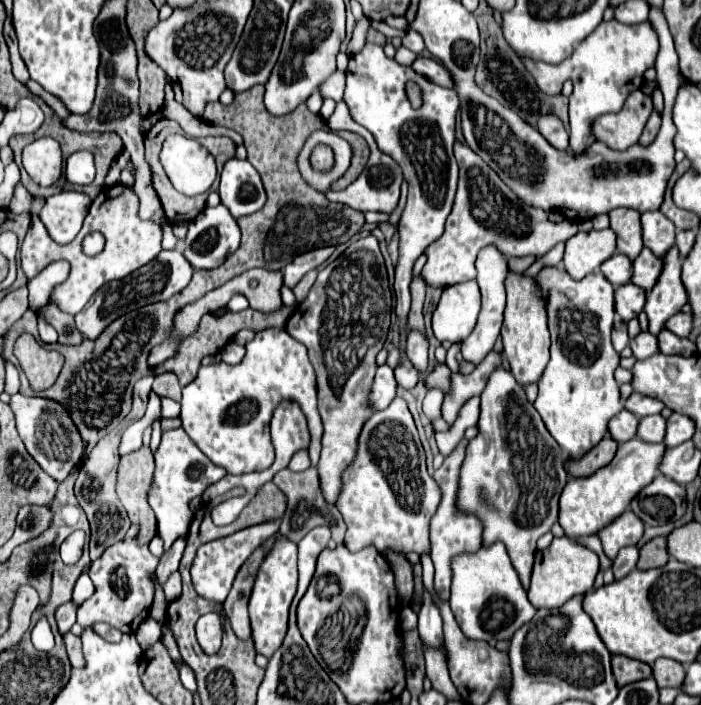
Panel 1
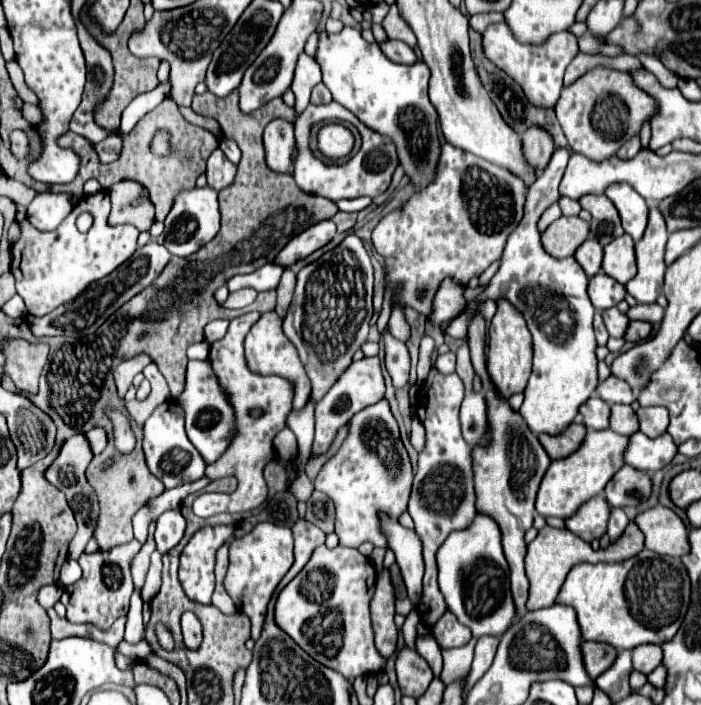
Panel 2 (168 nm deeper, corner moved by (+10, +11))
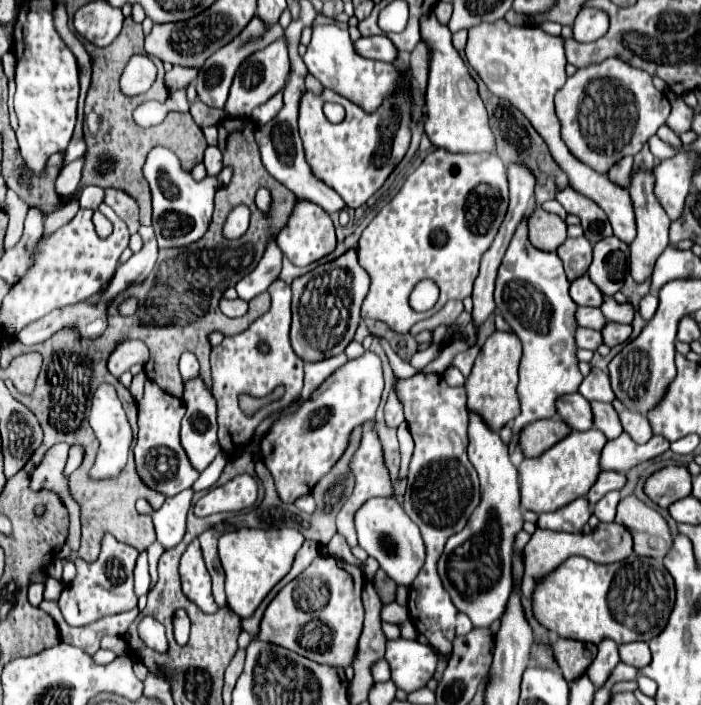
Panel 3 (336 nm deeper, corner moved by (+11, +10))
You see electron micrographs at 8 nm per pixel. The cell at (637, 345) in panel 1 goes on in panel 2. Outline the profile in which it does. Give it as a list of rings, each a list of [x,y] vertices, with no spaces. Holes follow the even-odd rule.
[[[608,308],[602,312],[602,316],[604,316],[604,324],[606,324],[610,336],[624,338],[624,334],[630,326],[630,318],[626,314],[620,314],[618,308]]]

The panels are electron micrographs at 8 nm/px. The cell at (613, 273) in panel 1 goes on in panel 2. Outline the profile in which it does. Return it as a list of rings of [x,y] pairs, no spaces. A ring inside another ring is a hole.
[[[588,238],[586,244],[582,244],[582,248],[578,248],[578,252],[574,254],[574,258],[582,264],[582,268],[590,278],[602,270],[602,256],[604,250],[596,238]]]

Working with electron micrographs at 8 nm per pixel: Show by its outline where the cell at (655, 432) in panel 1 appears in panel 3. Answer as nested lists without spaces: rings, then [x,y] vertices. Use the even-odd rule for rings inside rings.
[[[593,401],[591,411],[593,411],[593,427],[597,427],[607,439],[615,439],[623,433],[621,421],[617,421],[617,411],[613,409],[611,403]]]

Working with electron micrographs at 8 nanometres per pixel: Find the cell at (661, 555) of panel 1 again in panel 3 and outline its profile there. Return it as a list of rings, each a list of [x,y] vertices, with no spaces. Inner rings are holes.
[[[599,523],[599,527],[593,533],[557,533],[557,531],[537,529],[523,550],[525,575],[523,575],[521,591],[527,599],[531,599],[535,581],[545,573],[553,571],[557,565],[561,565],[561,561],[565,561],[571,555],[581,555],[595,563],[607,565],[607,563],[617,563],[621,559],[627,559],[633,553],[631,547],[633,547],[633,541],[629,537],[629,531],[617,523]]]

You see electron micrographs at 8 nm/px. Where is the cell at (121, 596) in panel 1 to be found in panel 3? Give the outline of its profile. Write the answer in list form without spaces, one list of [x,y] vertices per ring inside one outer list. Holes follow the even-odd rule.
[[[105,533],[101,539],[101,553],[95,563],[87,563],[77,557],[73,561],[77,567],[77,575],[59,597],[59,605],[65,621],[73,627],[81,627],[101,617],[135,609],[137,595],[133,593],[133,567],[137,555],[139,555],[137,549],[117,541],[111,533]]]

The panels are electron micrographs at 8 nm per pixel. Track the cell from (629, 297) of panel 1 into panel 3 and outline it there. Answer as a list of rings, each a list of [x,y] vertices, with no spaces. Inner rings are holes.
[[[581,275],[575,281],[571,281],[569,295],[577,305],[587,305],[587,307],[597,307],[603,301],[601,291],[595,289],[595,285],[589,281],[587,275]]]

